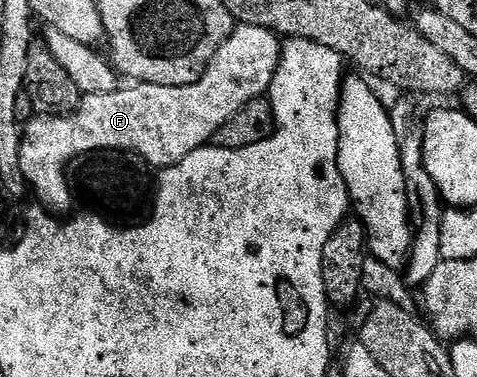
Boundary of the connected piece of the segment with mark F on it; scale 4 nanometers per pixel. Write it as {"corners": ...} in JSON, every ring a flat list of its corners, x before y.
{"corners":[[239,24,232,36,220,47,210,66,202,73,196,83,188,83,184,87,164,87,163,85,135,84,134,89,120,87,107,93,87,93,83,96,78,108,65,115,35,116,24,125,22,150,20,151,20,167,26,184,39,197,41,204,49,212,62,215,72,201,72,190,66,182,66,166,74,157,82,153,91,153,97,149,122,149,135,158,146,162,147,166,165,167,180,163,192,151,209,146,214,136,240,111,256,97,266,97,270,92,270,84,276,76,276,67,282,58,283,42,273,29,265,29,256,25]]}

